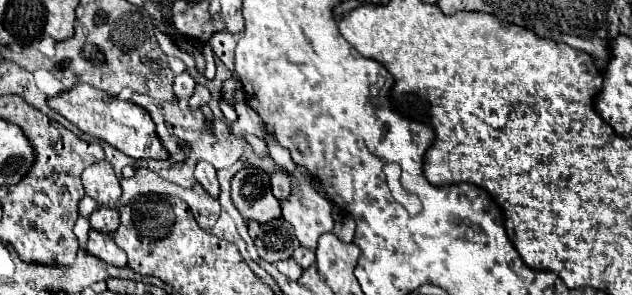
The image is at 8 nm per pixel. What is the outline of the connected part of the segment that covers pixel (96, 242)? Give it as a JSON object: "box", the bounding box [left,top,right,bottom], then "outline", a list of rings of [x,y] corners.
{"box":[86,230,126,266],"outline":[[[90,230],[90,240],[88,240],[86,250],[106,264],[126,266],[126,254],[124,254],[124,250],[120,250],[116,246],[116,242],[110,234],[98,234],[98,232]]]}

